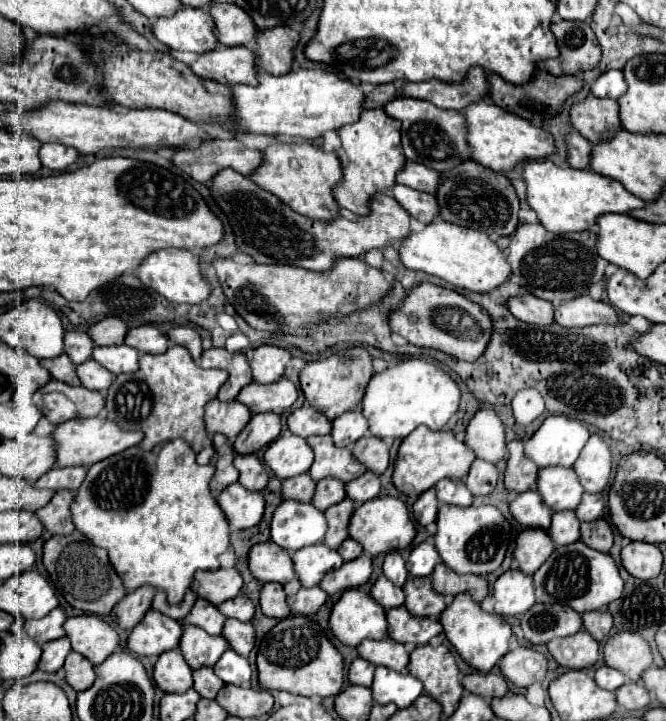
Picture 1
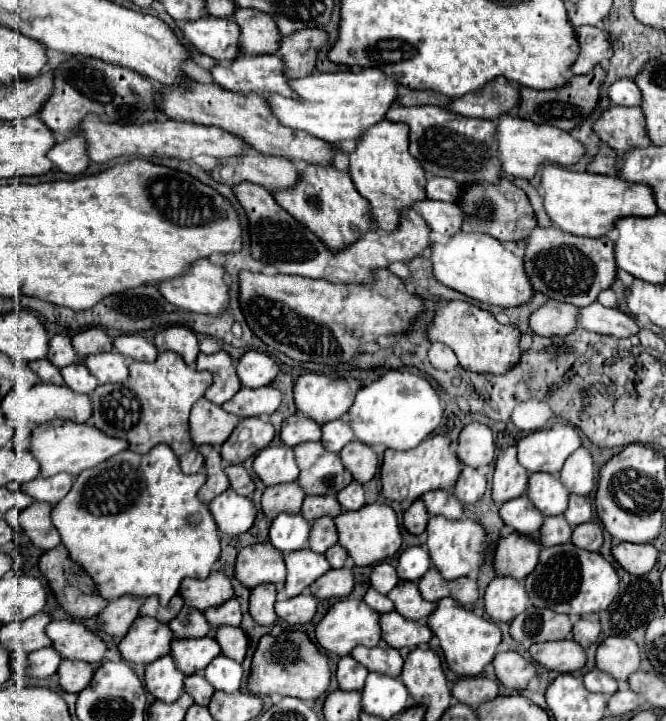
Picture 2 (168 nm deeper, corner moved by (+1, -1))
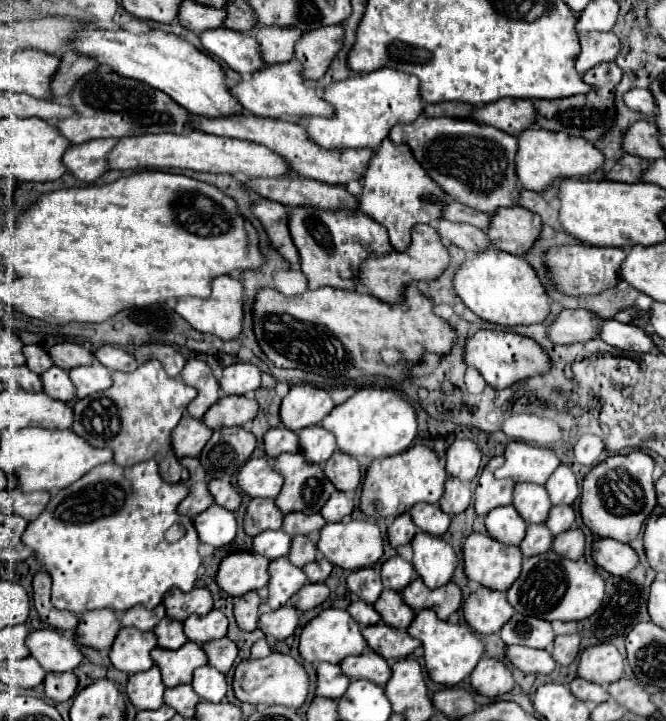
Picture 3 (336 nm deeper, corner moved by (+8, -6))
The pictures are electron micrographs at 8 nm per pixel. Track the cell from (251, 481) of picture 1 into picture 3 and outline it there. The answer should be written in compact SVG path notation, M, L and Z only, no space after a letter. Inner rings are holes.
M211 480L209 494L213 496L215 504L221 504L223 508L229 508L231 512L235 512L241 504L241 494L231 486L229 480Z

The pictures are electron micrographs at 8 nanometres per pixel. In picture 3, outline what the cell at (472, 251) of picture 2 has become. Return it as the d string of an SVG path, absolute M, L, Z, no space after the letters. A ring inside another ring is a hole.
M497 248L473 254L457 270L453 286L461 296L461 300L465 302L465 306L491 324L529 326L529 324L541 324L549 316L551 300L547 296L547 290L523 256L507 254Z

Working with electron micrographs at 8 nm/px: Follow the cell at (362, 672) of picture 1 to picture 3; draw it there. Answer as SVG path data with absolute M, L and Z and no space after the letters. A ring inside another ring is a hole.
M319 662L317 664L317 686L315 686L315 694L323 696L323 698L331 698L331 700L339 700L347 686L349 680L347 676L341 672L341 668L337 664L329 664L329 662Z

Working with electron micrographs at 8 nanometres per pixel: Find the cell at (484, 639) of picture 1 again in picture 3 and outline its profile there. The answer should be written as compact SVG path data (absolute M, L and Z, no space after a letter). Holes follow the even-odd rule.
M419 610L413 622L409 624L407 634L421 642L425 668L427 668L429 678L435 684L445 684L445 686L459 684L473 672L479 658L483 656L483 642L477 638L477 634L469 626L449 624L445 620L439 620L433 610Z

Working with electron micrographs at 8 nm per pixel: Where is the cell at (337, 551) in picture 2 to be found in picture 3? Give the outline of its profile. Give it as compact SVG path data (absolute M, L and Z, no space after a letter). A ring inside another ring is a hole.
M317 558L315 562L303 566L303 572L309 582L325 582L333 570L333 564L325 558Z

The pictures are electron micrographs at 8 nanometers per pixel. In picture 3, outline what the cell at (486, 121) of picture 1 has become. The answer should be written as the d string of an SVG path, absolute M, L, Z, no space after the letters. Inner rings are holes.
M529 128L519 134L519 150L517 150L517 176L523 188L533 192L545 192L553 180L559 178L575 178L589 176L595 170L603 168L605 156L591 142L581 140L579 136L569 136L567 132L549 132Z

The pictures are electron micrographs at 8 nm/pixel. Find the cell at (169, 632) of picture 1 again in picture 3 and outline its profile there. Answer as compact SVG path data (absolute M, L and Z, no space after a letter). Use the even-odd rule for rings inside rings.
M121 628L117 640L111 646L109 660L111 664L127 674L145 672L153 666L151 650L157 646L153 632L141 632L135 628Z

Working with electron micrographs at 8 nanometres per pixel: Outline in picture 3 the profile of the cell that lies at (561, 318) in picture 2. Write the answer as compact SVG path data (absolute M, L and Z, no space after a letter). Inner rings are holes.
M563 310L549 328L549 338L555 344L587 342L597 338L599 324L601 320L591 310Z

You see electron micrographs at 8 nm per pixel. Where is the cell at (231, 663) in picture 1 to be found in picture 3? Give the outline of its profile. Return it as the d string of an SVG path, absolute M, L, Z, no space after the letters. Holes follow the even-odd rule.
M209 664L195 670L191 686L193 686L195 694L205 702L221 702L225 698L225 692L227 692L225 676Z

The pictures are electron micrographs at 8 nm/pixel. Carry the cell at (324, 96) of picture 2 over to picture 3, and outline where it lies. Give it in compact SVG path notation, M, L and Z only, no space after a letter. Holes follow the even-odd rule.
M379 68L369 74L361 74L355 78L347 78L343 82L333 82L321 94L327 102L335 106L333 118L307 118L307 132L313 142L323 148L377 148L395 124L413 122L423 114L425 102L419 94L419 80L413 74L395 70L395 68Z

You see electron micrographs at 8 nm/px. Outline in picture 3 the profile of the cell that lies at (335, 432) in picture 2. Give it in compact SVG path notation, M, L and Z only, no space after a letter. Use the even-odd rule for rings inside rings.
M309 426L301 430L299 434L299 448L305 460L313 464L325 464L331 454L337 450L337 444L333 440L333 434L323 430L321 426Z

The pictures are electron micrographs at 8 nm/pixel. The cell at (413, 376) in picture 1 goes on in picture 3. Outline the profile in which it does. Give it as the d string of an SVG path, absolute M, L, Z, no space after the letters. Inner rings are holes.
M363 388L343 404L335 406L321 426L335 436L339 452L349 456L369 456L369 458L383 458L401 454L409 448L413 438L417 436L417 416L409 402L397 390L383 390L383 388Z

